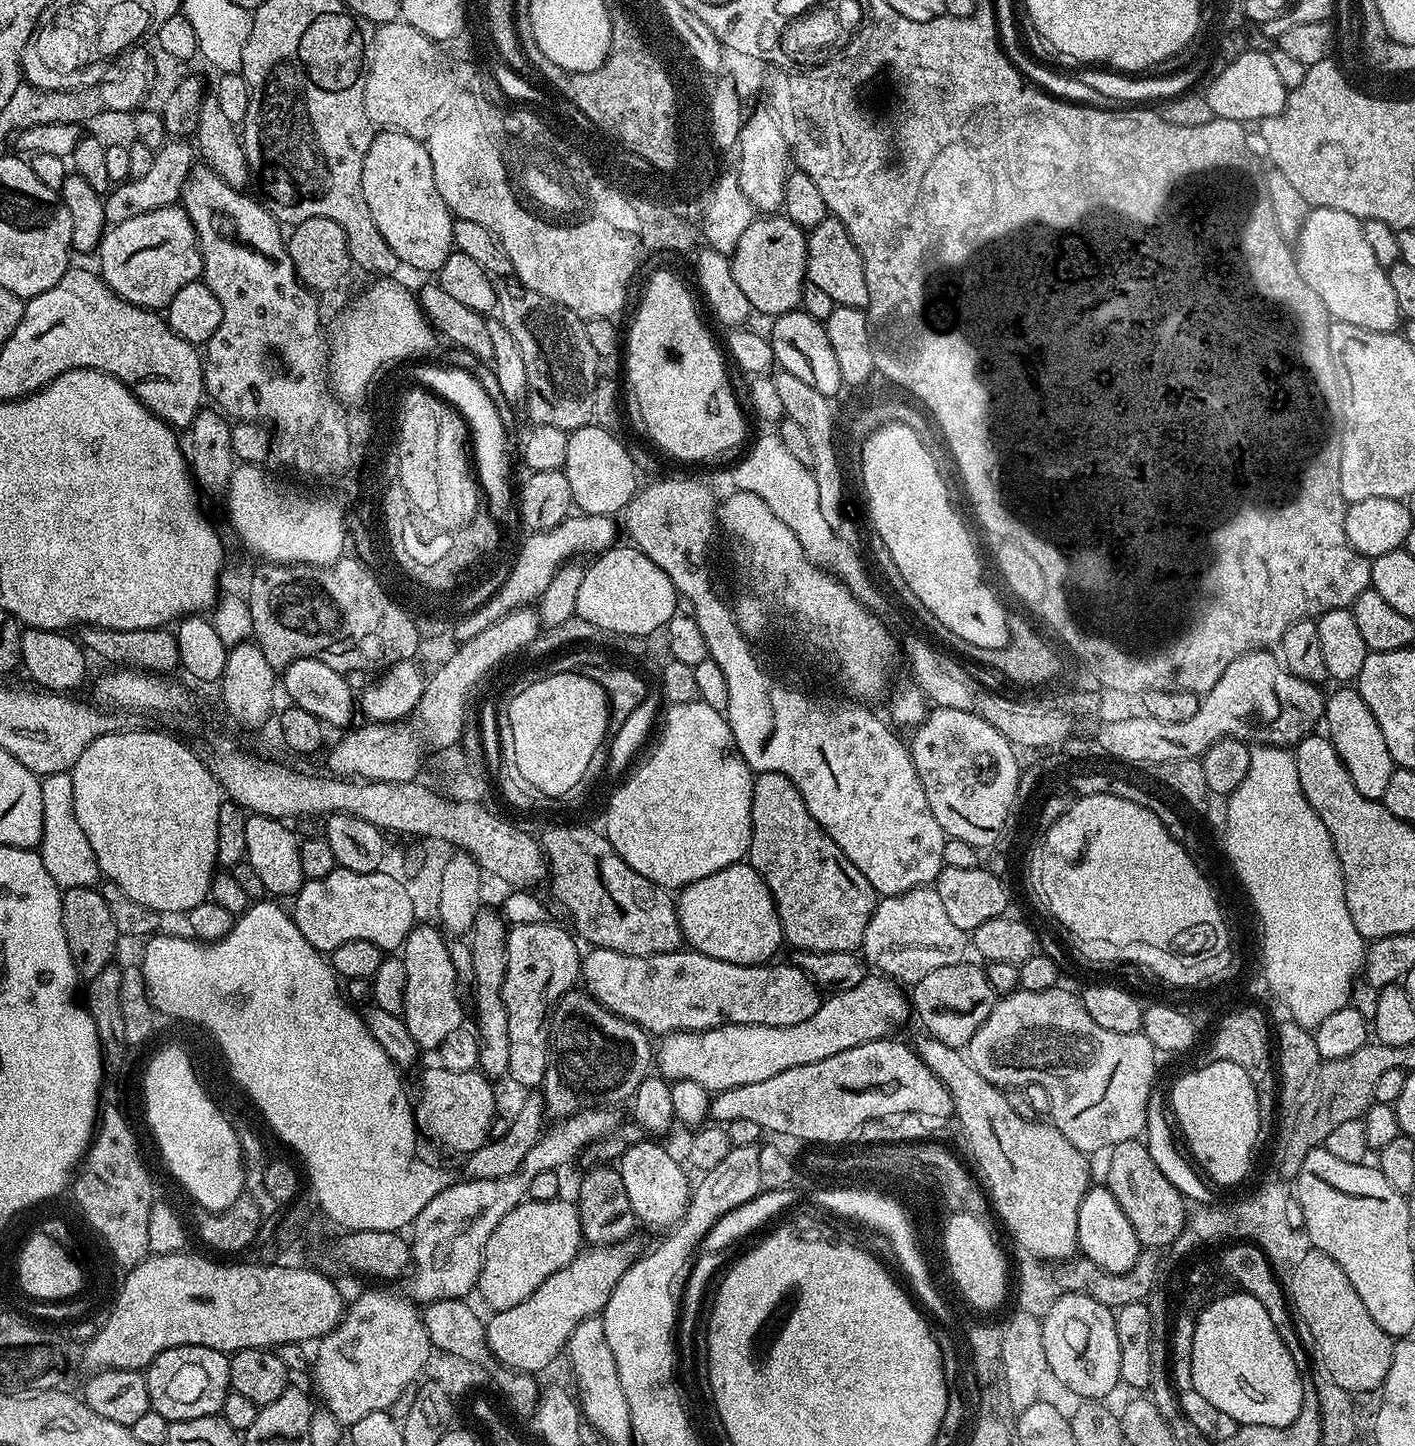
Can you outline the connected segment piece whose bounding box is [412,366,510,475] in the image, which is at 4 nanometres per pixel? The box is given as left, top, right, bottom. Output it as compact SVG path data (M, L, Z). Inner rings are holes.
M420 366L412 372L415 379L428 378L427 389L447 401L468 424L470 452L476 475L504 474L504 453L509 451L506 426L499 410L497 401L484 390L483 386L470 374L462 370L446 370Z

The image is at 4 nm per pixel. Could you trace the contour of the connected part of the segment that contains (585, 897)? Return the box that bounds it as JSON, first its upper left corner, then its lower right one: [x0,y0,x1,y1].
[542,824,681,956]

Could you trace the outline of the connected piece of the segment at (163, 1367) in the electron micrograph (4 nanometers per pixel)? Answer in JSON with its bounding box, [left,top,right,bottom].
[146,1346,229,1421]

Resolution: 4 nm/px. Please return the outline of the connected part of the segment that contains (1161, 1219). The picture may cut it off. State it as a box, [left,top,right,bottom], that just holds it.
[1106,1139,1190,1250]

